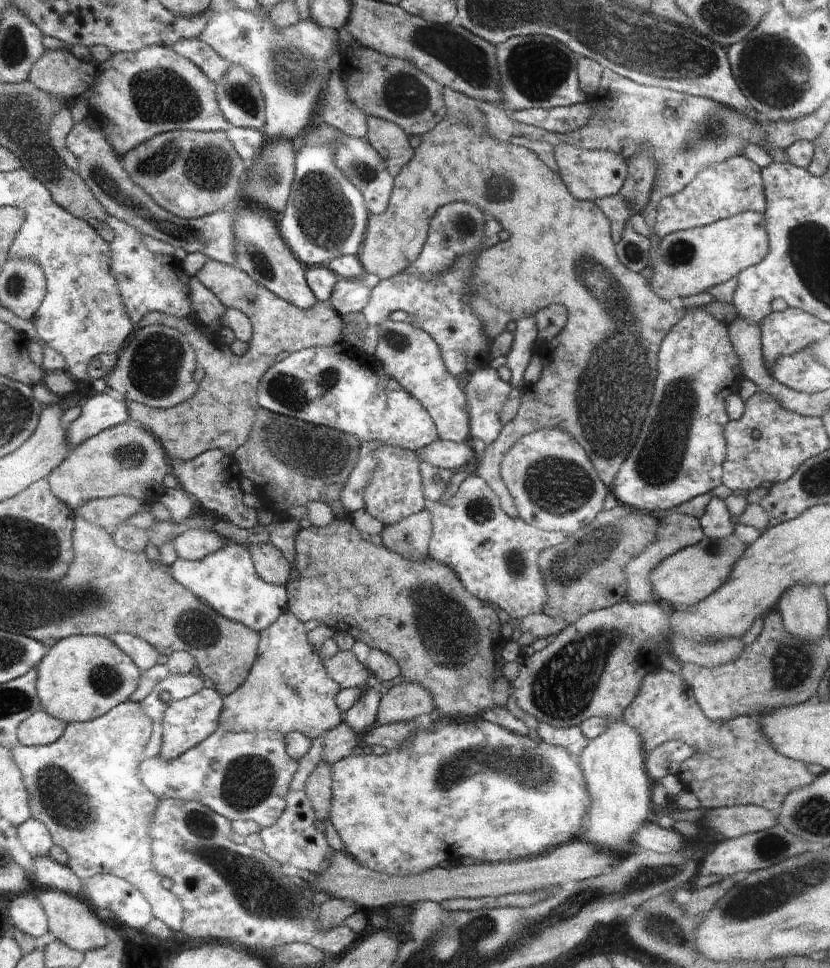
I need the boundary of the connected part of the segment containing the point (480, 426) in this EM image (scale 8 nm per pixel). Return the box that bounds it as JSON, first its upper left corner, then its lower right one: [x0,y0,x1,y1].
[462,366,512,449]

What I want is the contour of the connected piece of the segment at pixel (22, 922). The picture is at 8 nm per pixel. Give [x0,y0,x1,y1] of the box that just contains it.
[10,894,48,938]

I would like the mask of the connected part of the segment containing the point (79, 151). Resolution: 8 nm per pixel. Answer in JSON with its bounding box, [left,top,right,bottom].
[66,116,237,267]

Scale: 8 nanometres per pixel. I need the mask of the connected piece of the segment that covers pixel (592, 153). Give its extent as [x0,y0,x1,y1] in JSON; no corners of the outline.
[554,142,627,201]

